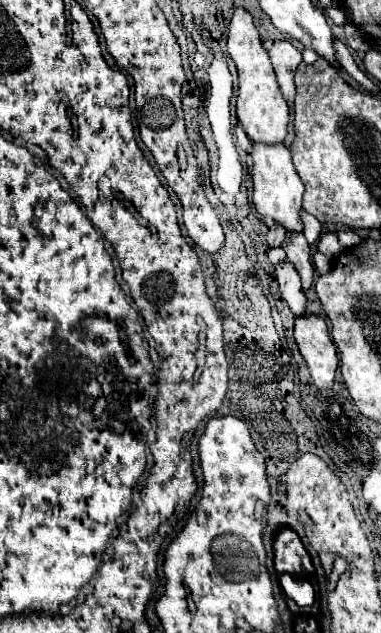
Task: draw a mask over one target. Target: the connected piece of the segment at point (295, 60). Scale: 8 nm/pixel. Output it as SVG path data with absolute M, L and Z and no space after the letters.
M277 40L277 42L273 42L269 56L271 56L271 64L275 68L275 76L277 76L281 94L287 104L293 104L293 96L295 96L293 74L295 74L297 66L303 62L301 50L289 40Z

